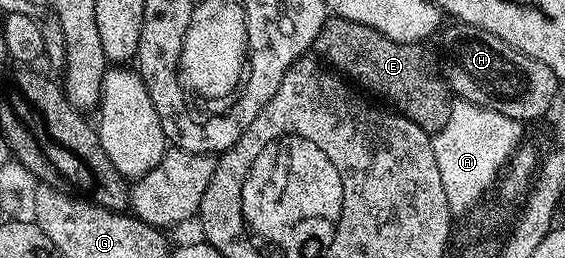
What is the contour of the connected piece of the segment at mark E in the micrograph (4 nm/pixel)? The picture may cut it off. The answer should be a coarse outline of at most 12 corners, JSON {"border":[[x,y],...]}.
{"border":[[329,17],[315,53],[431,136],[454,95],[420,44]]}

